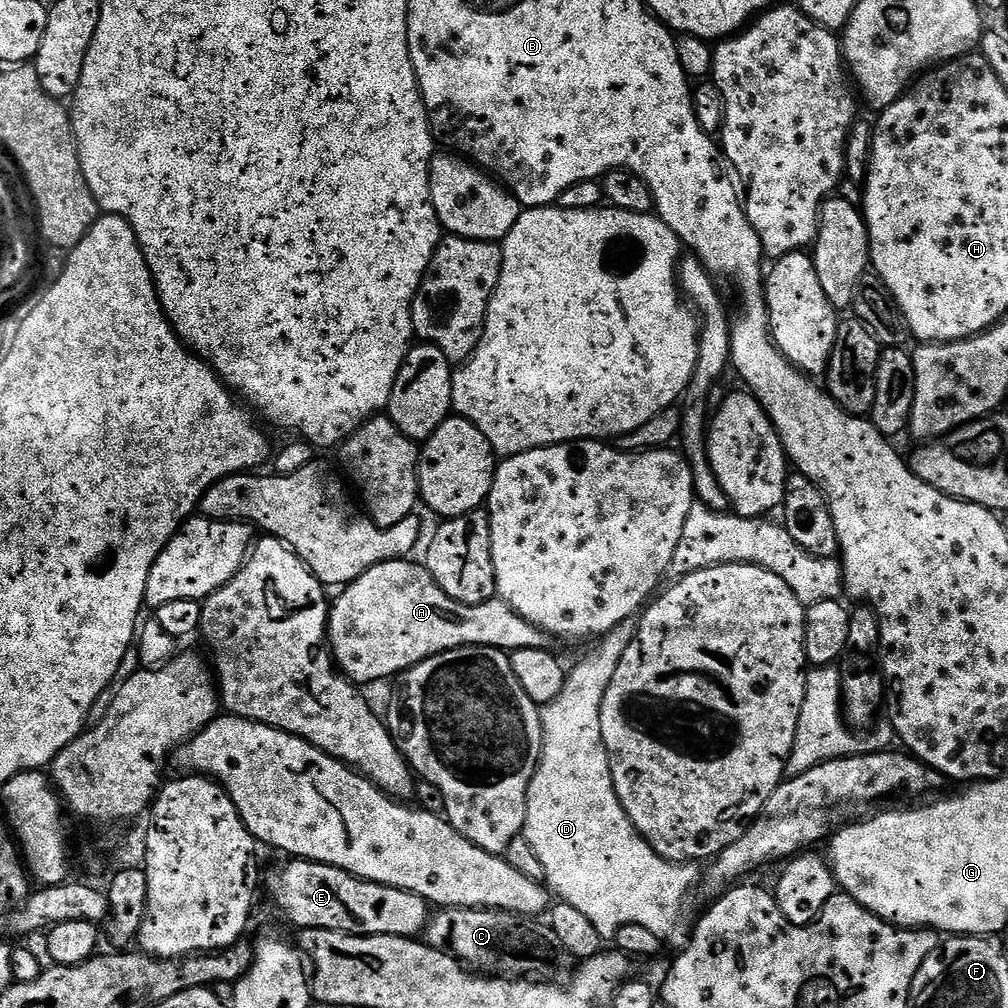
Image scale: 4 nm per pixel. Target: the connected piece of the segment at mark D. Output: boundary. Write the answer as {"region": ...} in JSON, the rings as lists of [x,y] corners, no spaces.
{"region":[[[636,616],[626,618],[614,626],[606,635],[595,641],[596,649],[585,660],[577,662],[565,675],[560,693],[540,708],[544,745],[540,751],[540,761],[536,763],[536,772],[528,787],[526,798],[526,822],[522,835],[530,842],[534,854],[538,854],[542,867],[546,869],[546,884],[553,893],[556,892],[563,903],[575,906],[581,914],[590,918],[593,926],[598,926],[601,938],[615,937],[616,932],[627,924],[646,926],[650,934],[657,936],[665,945],[673,944],[676,950],[683,949],[690,939],[690,928],[684,925],[684,903],[696,883],[701,883],[702,872],[695,863],[674,864],[663,860],[637,834],[630,822],[626,810],[618,802],[614,782],[610,774],[608,751],[602,742],[602,698],[626,646],[636,636]]]}

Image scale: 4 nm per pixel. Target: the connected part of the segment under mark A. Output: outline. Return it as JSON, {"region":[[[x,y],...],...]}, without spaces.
{"region":[[[405,558],[376,564],[363,572],[354,583],[343,585],[339,589],[340,597],[331,601],[328,609],[328,642],[332,659],[337,669],[353,684],[365,686],[375,680],[391,681],[397,674],[407,672],[434,654],[471,644],[501,648],[509,654],[520,648],[545,647],[544,629],[526,622],[526,618],[522,618],[506,601],[493,598],[481,604],[458,602],[440,589],[423,563],[415,564],[414,561]]]}

